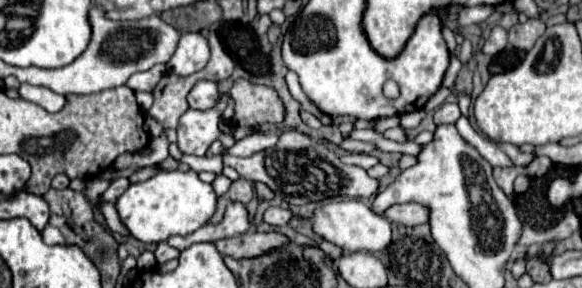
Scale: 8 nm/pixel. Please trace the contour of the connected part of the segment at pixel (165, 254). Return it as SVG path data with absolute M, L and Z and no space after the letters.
M159 243L157 249L155 249L155 257L157 257L157 263L165 263L165 261L171 261L171 259L177 259L179 257L179 249L171 247L169 243Z

